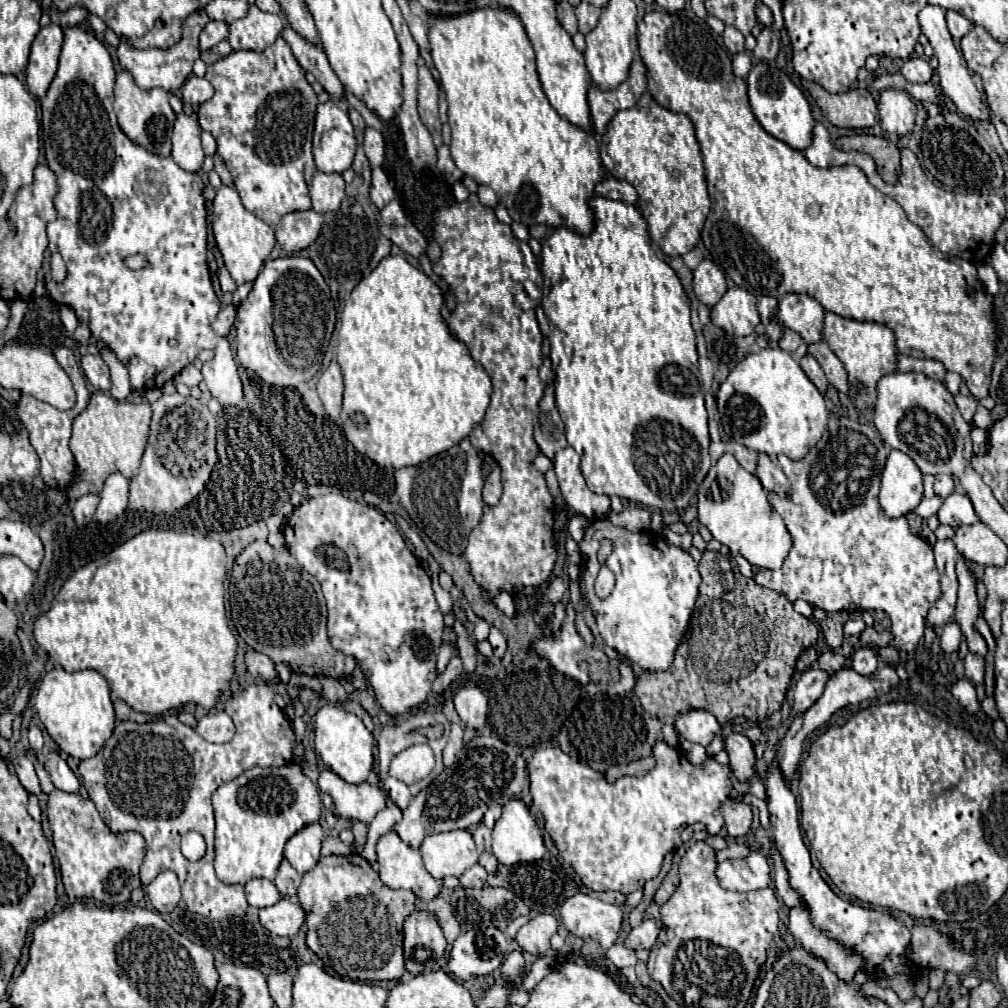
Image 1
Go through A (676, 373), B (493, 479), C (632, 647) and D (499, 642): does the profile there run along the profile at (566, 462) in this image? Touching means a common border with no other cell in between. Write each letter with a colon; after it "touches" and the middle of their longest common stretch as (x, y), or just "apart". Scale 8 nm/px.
A: touches (583, 476)
B: apart
C: touches (598, 518)
D: apart

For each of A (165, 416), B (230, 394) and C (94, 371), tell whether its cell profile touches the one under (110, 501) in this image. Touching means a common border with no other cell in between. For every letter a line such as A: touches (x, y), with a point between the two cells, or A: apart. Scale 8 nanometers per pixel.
A: touches (128, 494)
B: apart
C: apart

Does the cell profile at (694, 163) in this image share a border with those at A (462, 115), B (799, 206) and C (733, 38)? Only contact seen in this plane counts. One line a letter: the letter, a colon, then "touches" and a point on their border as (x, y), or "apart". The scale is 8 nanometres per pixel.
A: touches (601, 158)
B: touches (699, 149)
C: apart

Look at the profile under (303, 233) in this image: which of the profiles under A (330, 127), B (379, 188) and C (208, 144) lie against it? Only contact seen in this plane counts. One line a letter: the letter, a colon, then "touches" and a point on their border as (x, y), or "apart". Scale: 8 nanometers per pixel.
A: apart
B: apart
C: apart

